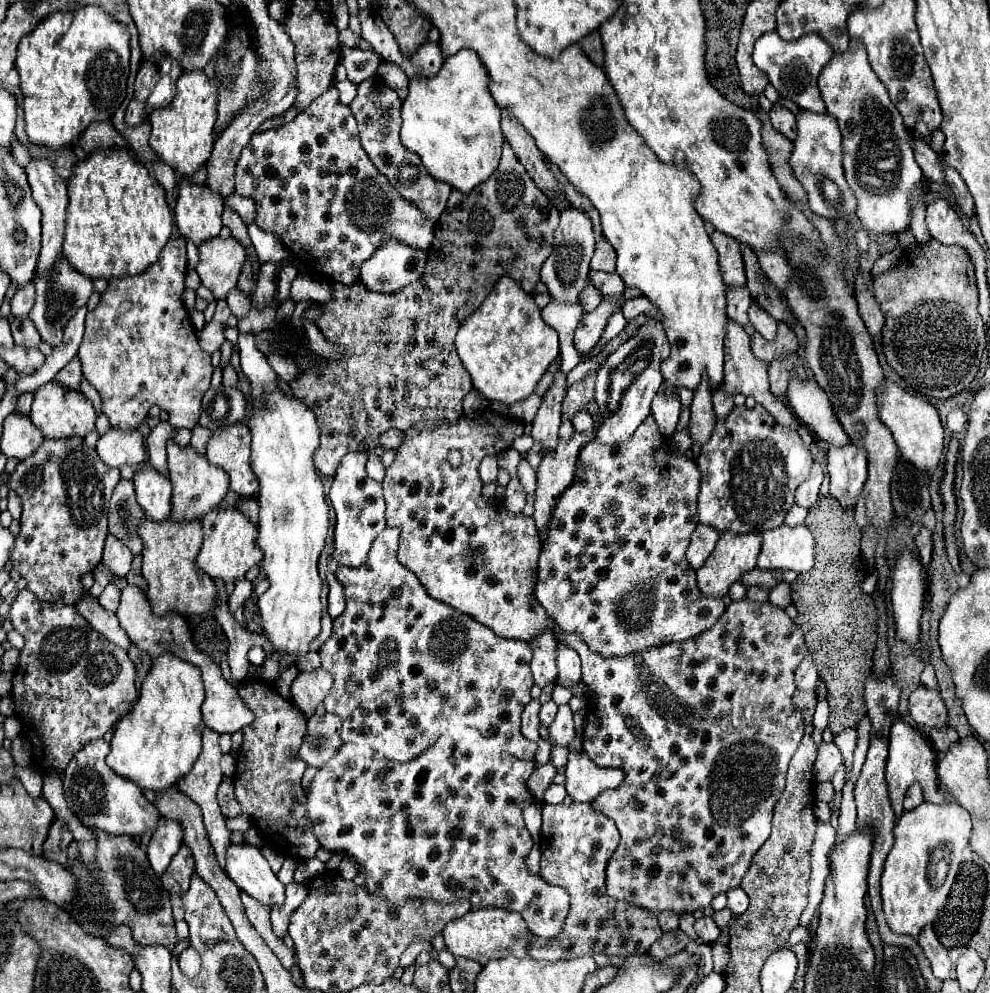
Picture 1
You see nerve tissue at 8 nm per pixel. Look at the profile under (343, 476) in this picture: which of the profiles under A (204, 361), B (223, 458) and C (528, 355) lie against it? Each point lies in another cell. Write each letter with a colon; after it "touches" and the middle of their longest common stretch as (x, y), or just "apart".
A: apart
B: apart
C: apart

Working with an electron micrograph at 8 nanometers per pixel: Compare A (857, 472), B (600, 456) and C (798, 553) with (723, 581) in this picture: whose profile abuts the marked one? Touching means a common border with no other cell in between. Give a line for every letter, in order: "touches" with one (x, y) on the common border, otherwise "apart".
A: apart
B: touches (701, 591)
C: touches (760, 549)

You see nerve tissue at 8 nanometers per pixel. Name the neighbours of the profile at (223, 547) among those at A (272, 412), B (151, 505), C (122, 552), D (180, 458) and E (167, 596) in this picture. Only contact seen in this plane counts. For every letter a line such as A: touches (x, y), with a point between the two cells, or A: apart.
A: touches (258, 544)
B: apart
C: apart
D: touches (207, 512)
E: touches (199, 551)

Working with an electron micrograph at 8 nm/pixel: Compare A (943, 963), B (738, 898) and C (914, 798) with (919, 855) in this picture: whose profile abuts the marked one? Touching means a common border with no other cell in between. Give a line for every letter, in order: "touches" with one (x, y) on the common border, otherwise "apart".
A: touches (922, 928)
B: apart
C: touches (915, 807)

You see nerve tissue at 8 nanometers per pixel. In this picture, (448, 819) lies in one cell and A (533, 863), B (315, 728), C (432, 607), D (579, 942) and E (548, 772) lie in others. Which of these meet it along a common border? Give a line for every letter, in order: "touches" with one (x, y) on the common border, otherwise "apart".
A: touches (525, 863)
B: touches (331, 757)
C: touches (435, 741)
D: touches (567, 911)
E: touches (527, 785)

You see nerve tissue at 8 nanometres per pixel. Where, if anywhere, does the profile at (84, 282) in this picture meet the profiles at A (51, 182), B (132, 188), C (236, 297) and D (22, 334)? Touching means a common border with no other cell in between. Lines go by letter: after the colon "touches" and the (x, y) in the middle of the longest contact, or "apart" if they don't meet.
A: touches (51, 267)
B: touches (75, 268)
C: apart
D: touches (35, 327)

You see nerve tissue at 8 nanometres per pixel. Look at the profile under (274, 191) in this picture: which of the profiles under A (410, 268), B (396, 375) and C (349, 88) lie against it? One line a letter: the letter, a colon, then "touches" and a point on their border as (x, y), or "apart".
A: touches (383, 243)
B: touches (346, 285)
C: touches (338, 96)

